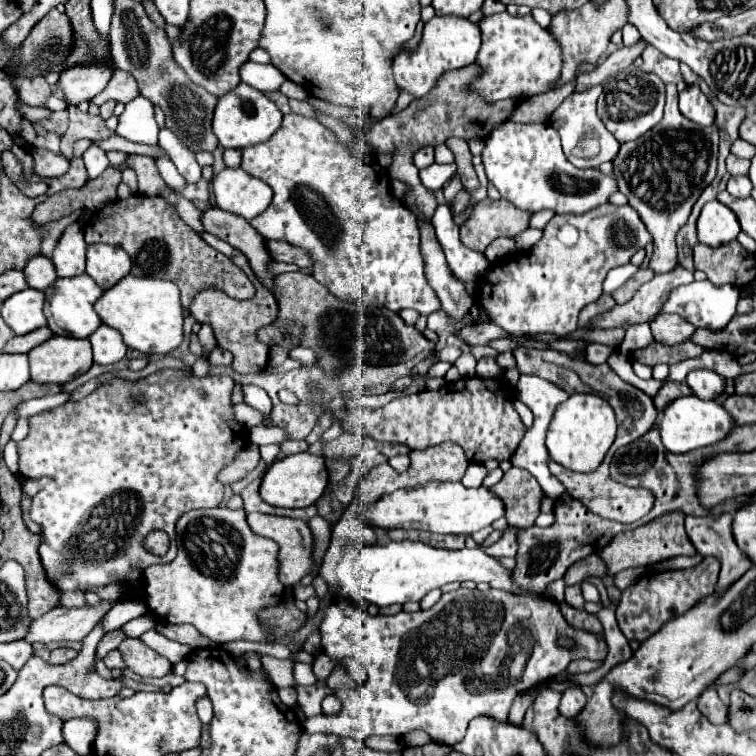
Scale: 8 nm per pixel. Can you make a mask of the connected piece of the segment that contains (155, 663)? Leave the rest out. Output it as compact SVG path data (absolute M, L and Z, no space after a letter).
M127 638L119 644L121 656L129 670L141 676L165 676L171 670L171 662L143 644L139 638Z

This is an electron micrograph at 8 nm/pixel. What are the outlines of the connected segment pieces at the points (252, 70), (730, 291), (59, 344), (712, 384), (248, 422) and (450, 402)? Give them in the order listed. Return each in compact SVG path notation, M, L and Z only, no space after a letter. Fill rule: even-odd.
M251 60L241 64L239 74L245 84L249 84L261 92L279 90L279 86L285 82L285 76L273 64L257 64Z
M709 280L703 282L693 282L693 284L685 284L681 288L675 288L669 296L669 300L665 302L663 312L673 312L679 314L681 318L685 318L687 322L691 322L695 328L709 328L709 330L717 330L717 328L725 328L725 324L729 324L729 320L735 314L735 306L739 300L739 288L733 288L731 284L723 284L723 286L715 286Z
M51 336L29 352L29 364L33 382L65 384L91 368L91 344L71 336Z
M693 370L687 374L685 382L701 400L717 400L725 388L725 378L711 370Z
M235 404L235 418L247 428L253 428L263 420L263 416L255 412L255 408L249 408L249 404Z
M461 378L441 390L425 390L401 396L383 408L355 408L341 420L347 432L371 436L381 442L405 444L411 450L429 448L445 440L457 442L469 462L485 462L487 458L509 460L525 434L525 424L511 406L511 390L501 380Z

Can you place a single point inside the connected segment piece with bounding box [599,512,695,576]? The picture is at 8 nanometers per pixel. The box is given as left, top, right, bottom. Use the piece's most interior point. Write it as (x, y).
(661, 539)

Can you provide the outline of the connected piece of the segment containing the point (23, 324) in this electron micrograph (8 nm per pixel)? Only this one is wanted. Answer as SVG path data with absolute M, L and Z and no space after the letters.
M23 290L3 302L3 320L15 334L27 334L47 324L43 314L45 296L41 290Z

